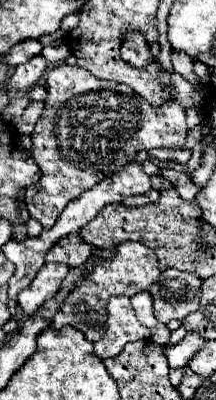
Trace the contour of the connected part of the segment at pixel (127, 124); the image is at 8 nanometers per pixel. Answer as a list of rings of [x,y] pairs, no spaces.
[[[57,65],[47,73],[47,99],[45,99],[45,111],[43,117],[37,121],[35,131],[31,133],[31,155],[41,167],[41,183],[37,187],[29,187],[25,191],[25,205],[33,219],[37,219],[43,229],[49,229],[59,219],[61,211],[67,207],[69,201],[73,201],[83,191],[91,189],[111,173],[119,171],[125,163],[129,163],[139,151],[149,151],[155,147],[169,147],[179,149],[185,145],[187,137],[187,123],[185,123],[185,109],[175,99],[165,101],[163,105],[149,105],[145,99],[141,99],[131,87],[125,87],[121,83],[103,81],[87,73],[85,69],[77,65]]]

